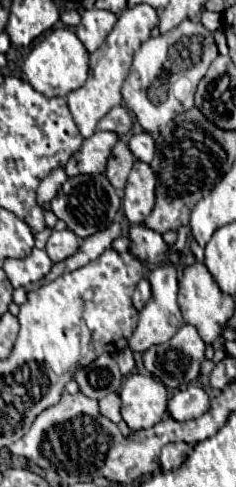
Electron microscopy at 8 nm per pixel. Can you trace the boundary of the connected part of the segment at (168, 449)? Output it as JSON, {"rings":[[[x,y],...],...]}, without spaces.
{"rings":[[[168,443],[160,455],[160,466],[163,470],[178,469],[192,452],[193,447],[184,443]]]}

